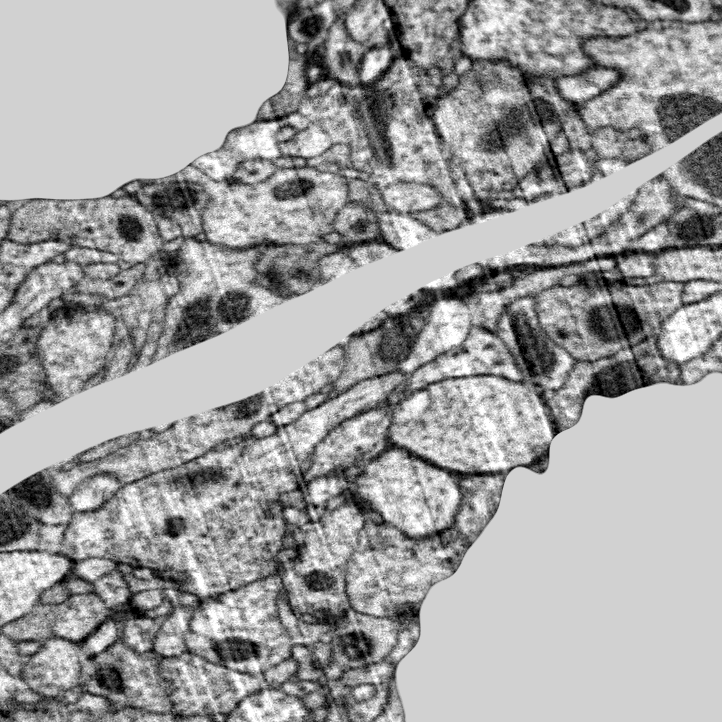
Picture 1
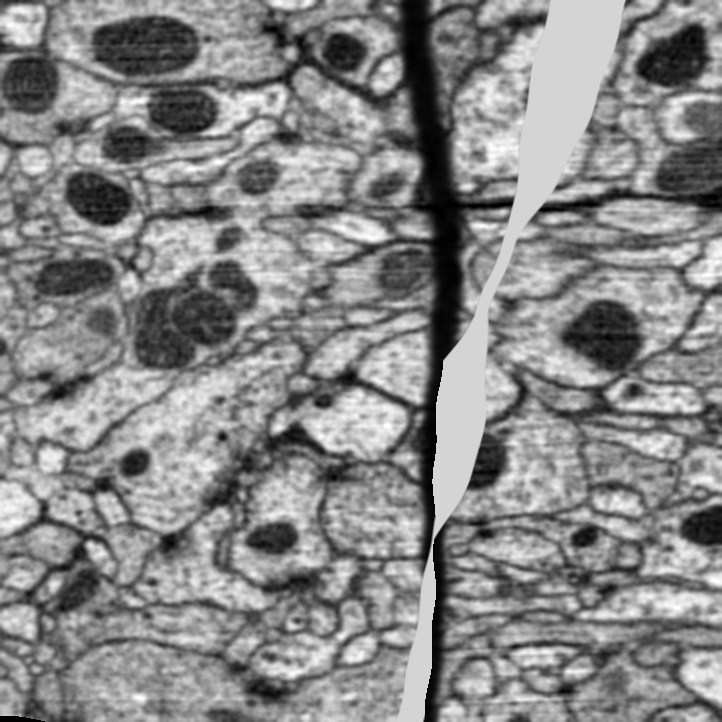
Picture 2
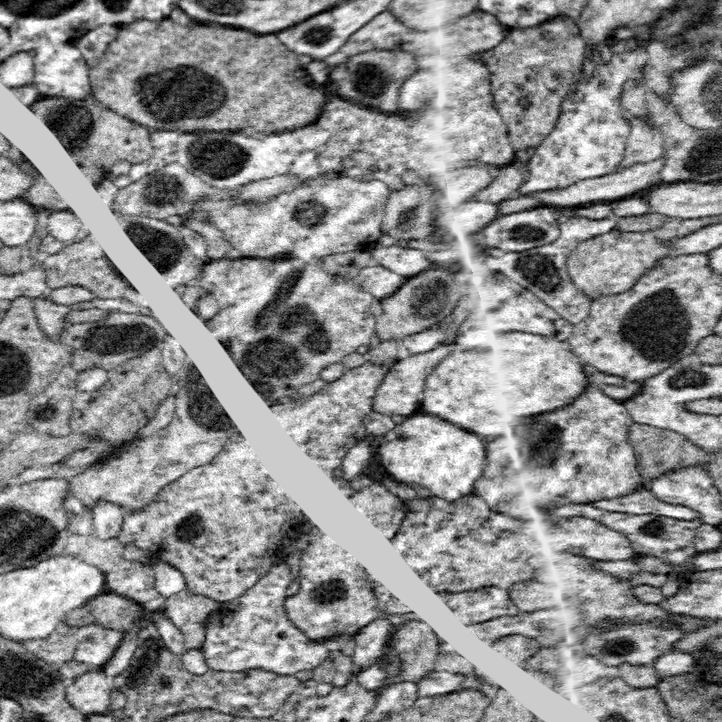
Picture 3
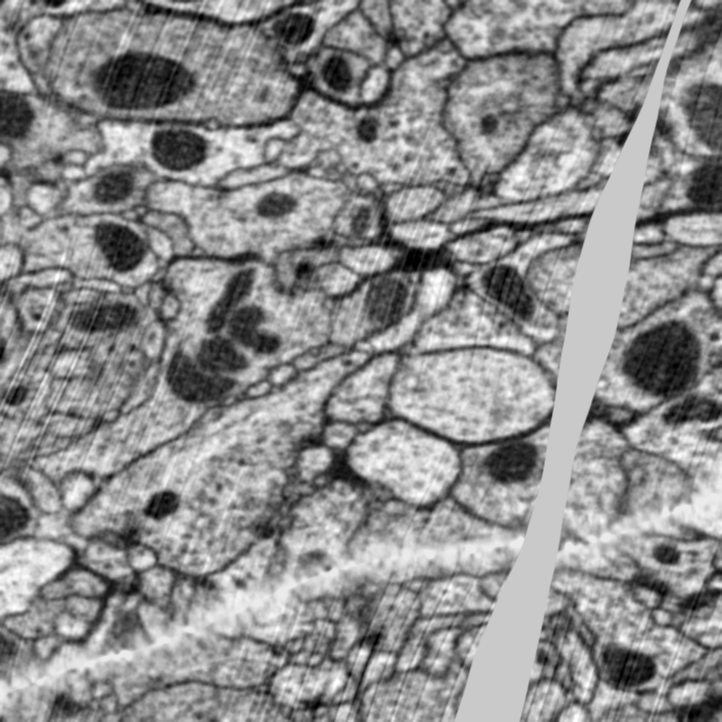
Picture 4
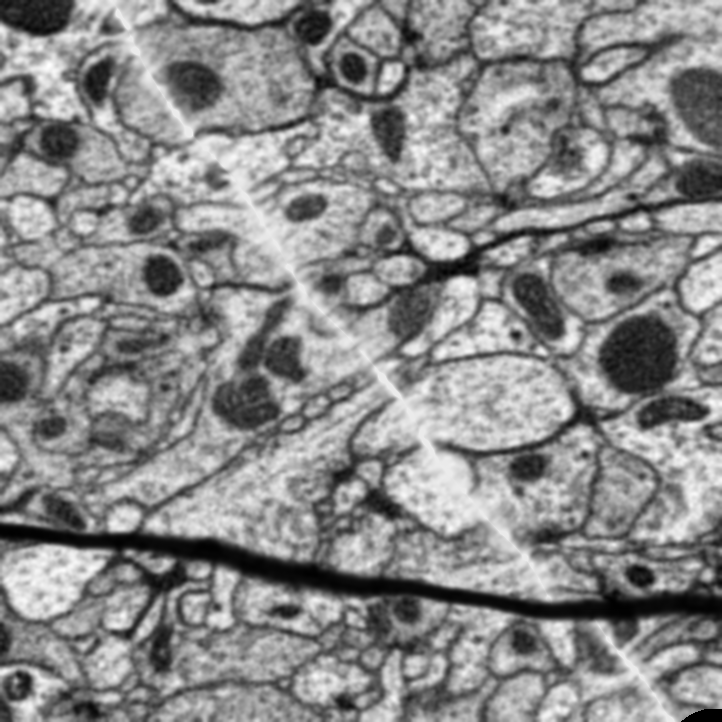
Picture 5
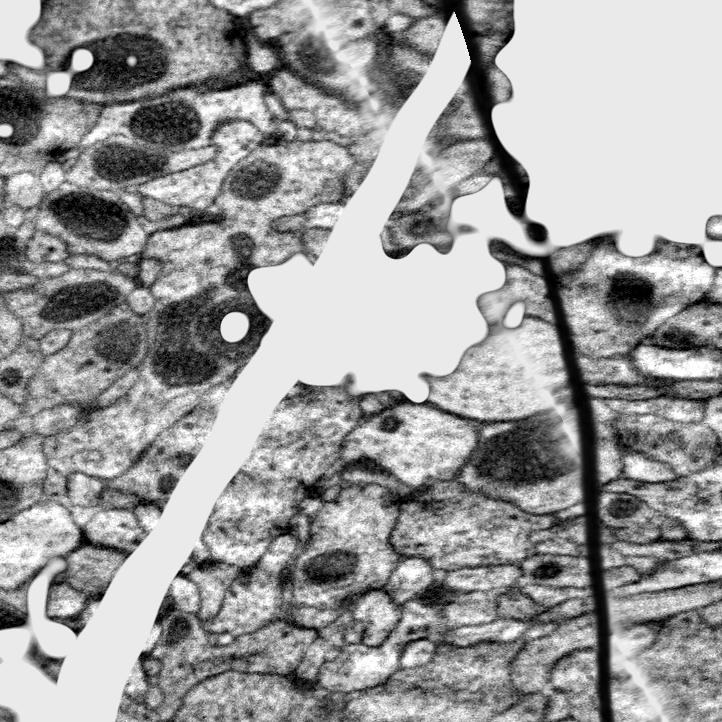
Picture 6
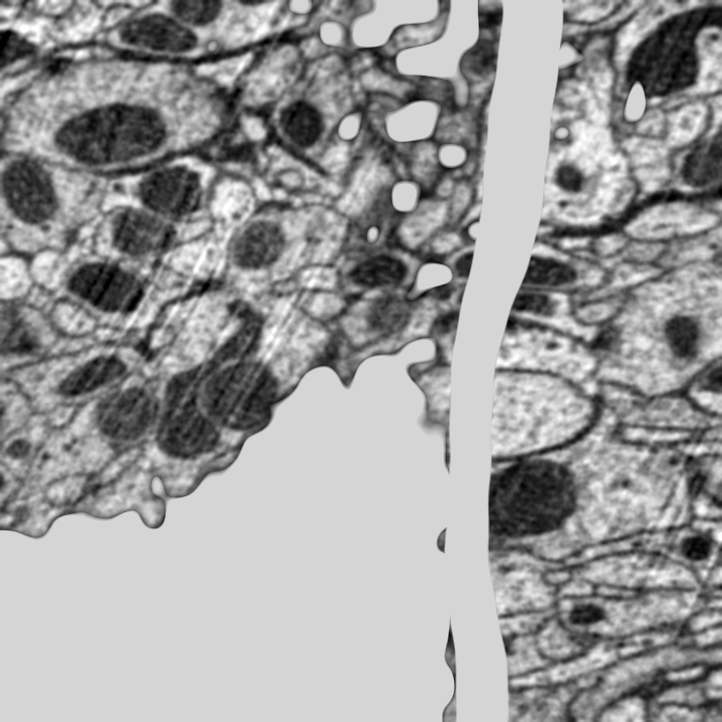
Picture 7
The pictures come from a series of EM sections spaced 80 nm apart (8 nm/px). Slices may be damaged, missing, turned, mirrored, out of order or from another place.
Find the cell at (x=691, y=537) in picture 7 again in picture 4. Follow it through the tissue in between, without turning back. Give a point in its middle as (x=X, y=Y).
(x=687, y=566)

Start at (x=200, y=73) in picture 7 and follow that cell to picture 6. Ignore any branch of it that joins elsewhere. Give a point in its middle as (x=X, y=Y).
(x=241, y=1)

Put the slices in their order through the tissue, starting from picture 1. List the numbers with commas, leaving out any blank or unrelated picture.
1, 5, 4, 3, 2, 6, 7

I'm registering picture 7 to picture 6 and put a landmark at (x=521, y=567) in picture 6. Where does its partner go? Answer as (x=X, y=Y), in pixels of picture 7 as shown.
(x=555, y=611)

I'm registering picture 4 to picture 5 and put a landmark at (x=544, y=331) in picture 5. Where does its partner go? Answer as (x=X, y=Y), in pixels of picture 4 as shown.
(x=524, y=325)

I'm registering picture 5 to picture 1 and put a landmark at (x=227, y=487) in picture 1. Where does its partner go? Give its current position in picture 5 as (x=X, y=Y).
(x=257, y=496)

